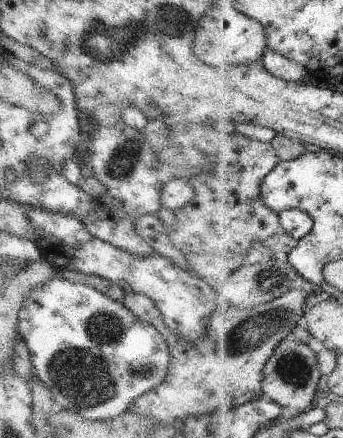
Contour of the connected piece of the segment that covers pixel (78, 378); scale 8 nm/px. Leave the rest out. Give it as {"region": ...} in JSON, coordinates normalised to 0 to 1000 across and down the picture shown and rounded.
{"region":[[[157,630],[149,637],[128,639],[125,646],[105,651],[90,669],[70,685],[67,703],[55,708],[50,733],[50,756],[73,779],[76,790],[90,808],[90,829],[96,831],[102,854],[152,897],[163,918],[163,932],[192,934],[216,945],[230,945],[265,961],[329,961],[341,950],[362,943],[364,936],[402,906],[423,895],[455,886],[472,877],[478,861],[487,856],[487,840],[496,826],[493,795],[478,769],[434,735],[408,731],[394,717],[367,703],[353,687],[327,683],[297,667],[274,660],[262,651],[213,644],[192,635]]]}

